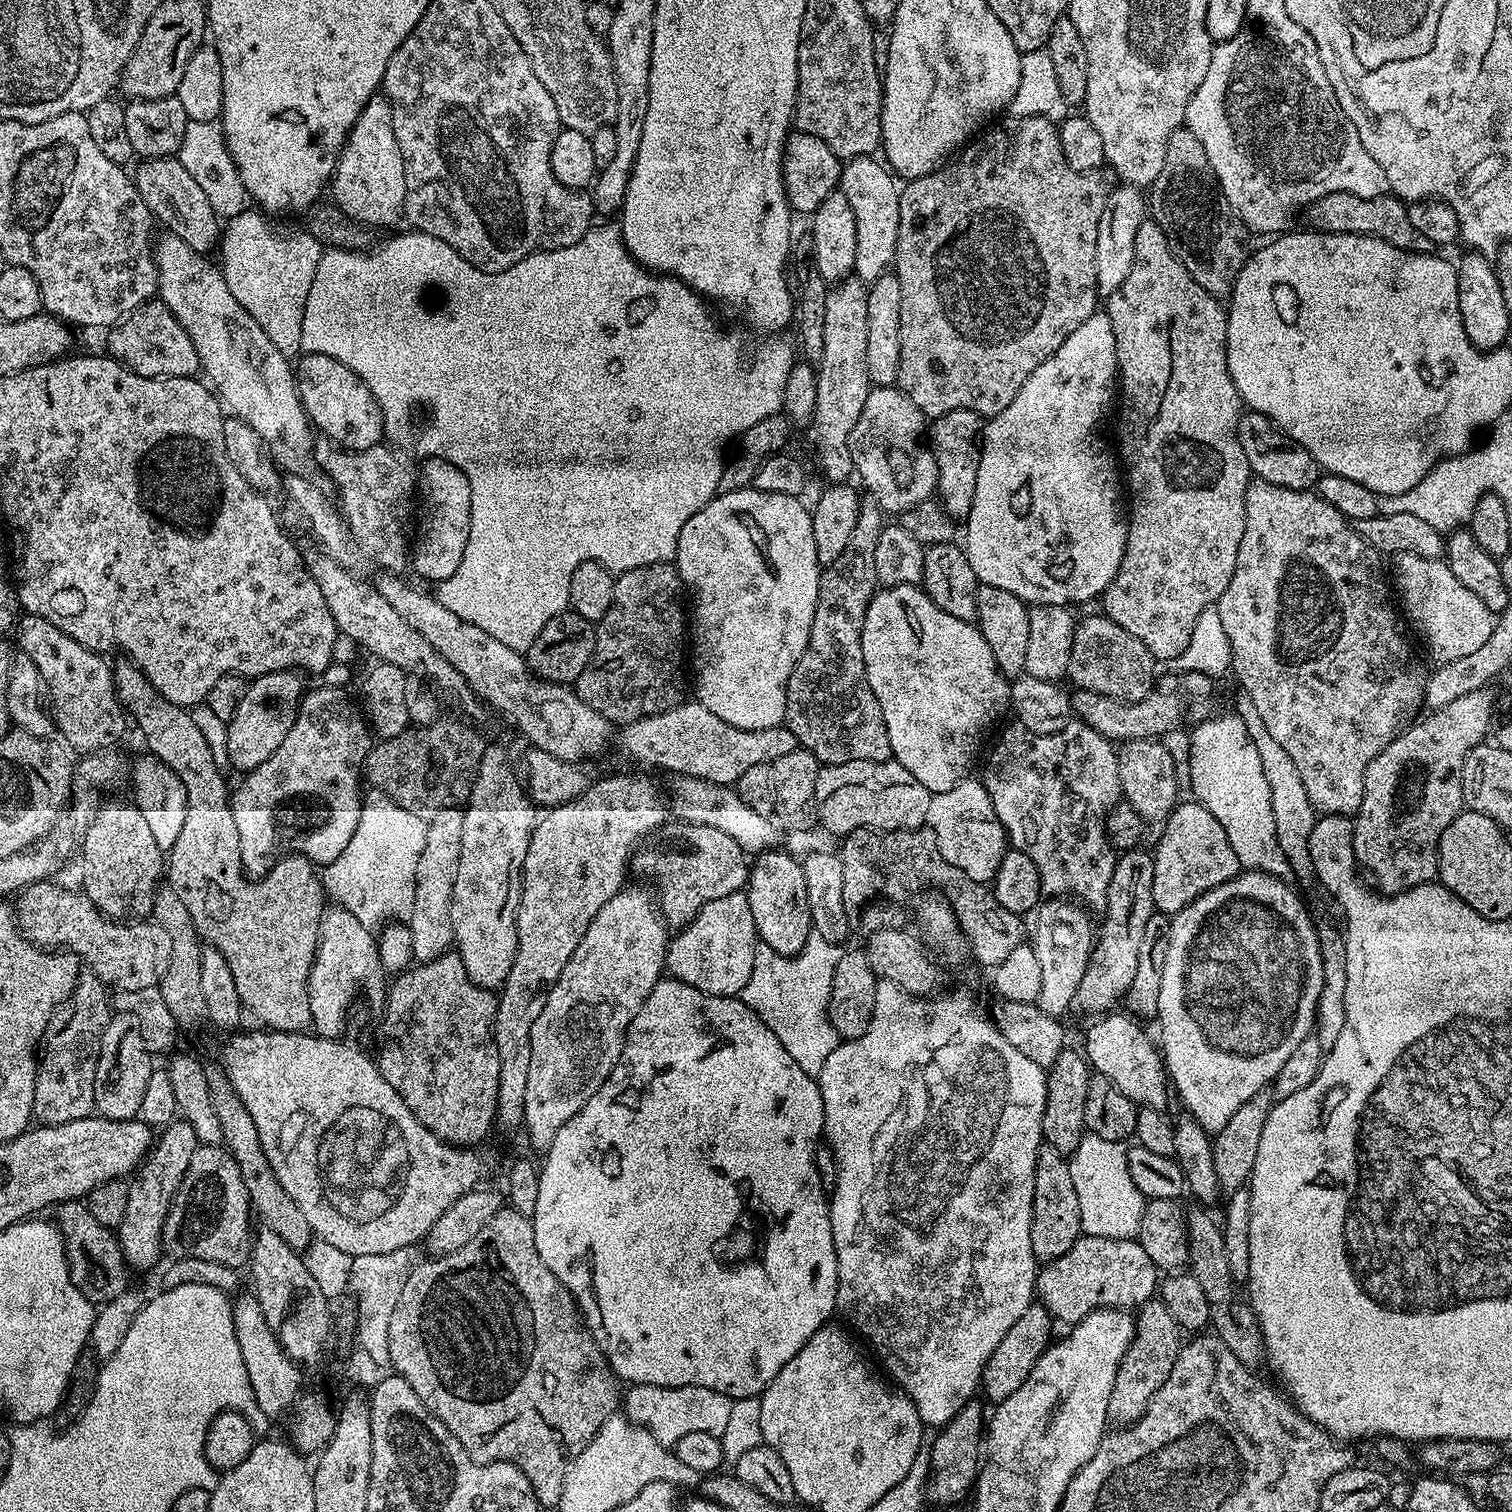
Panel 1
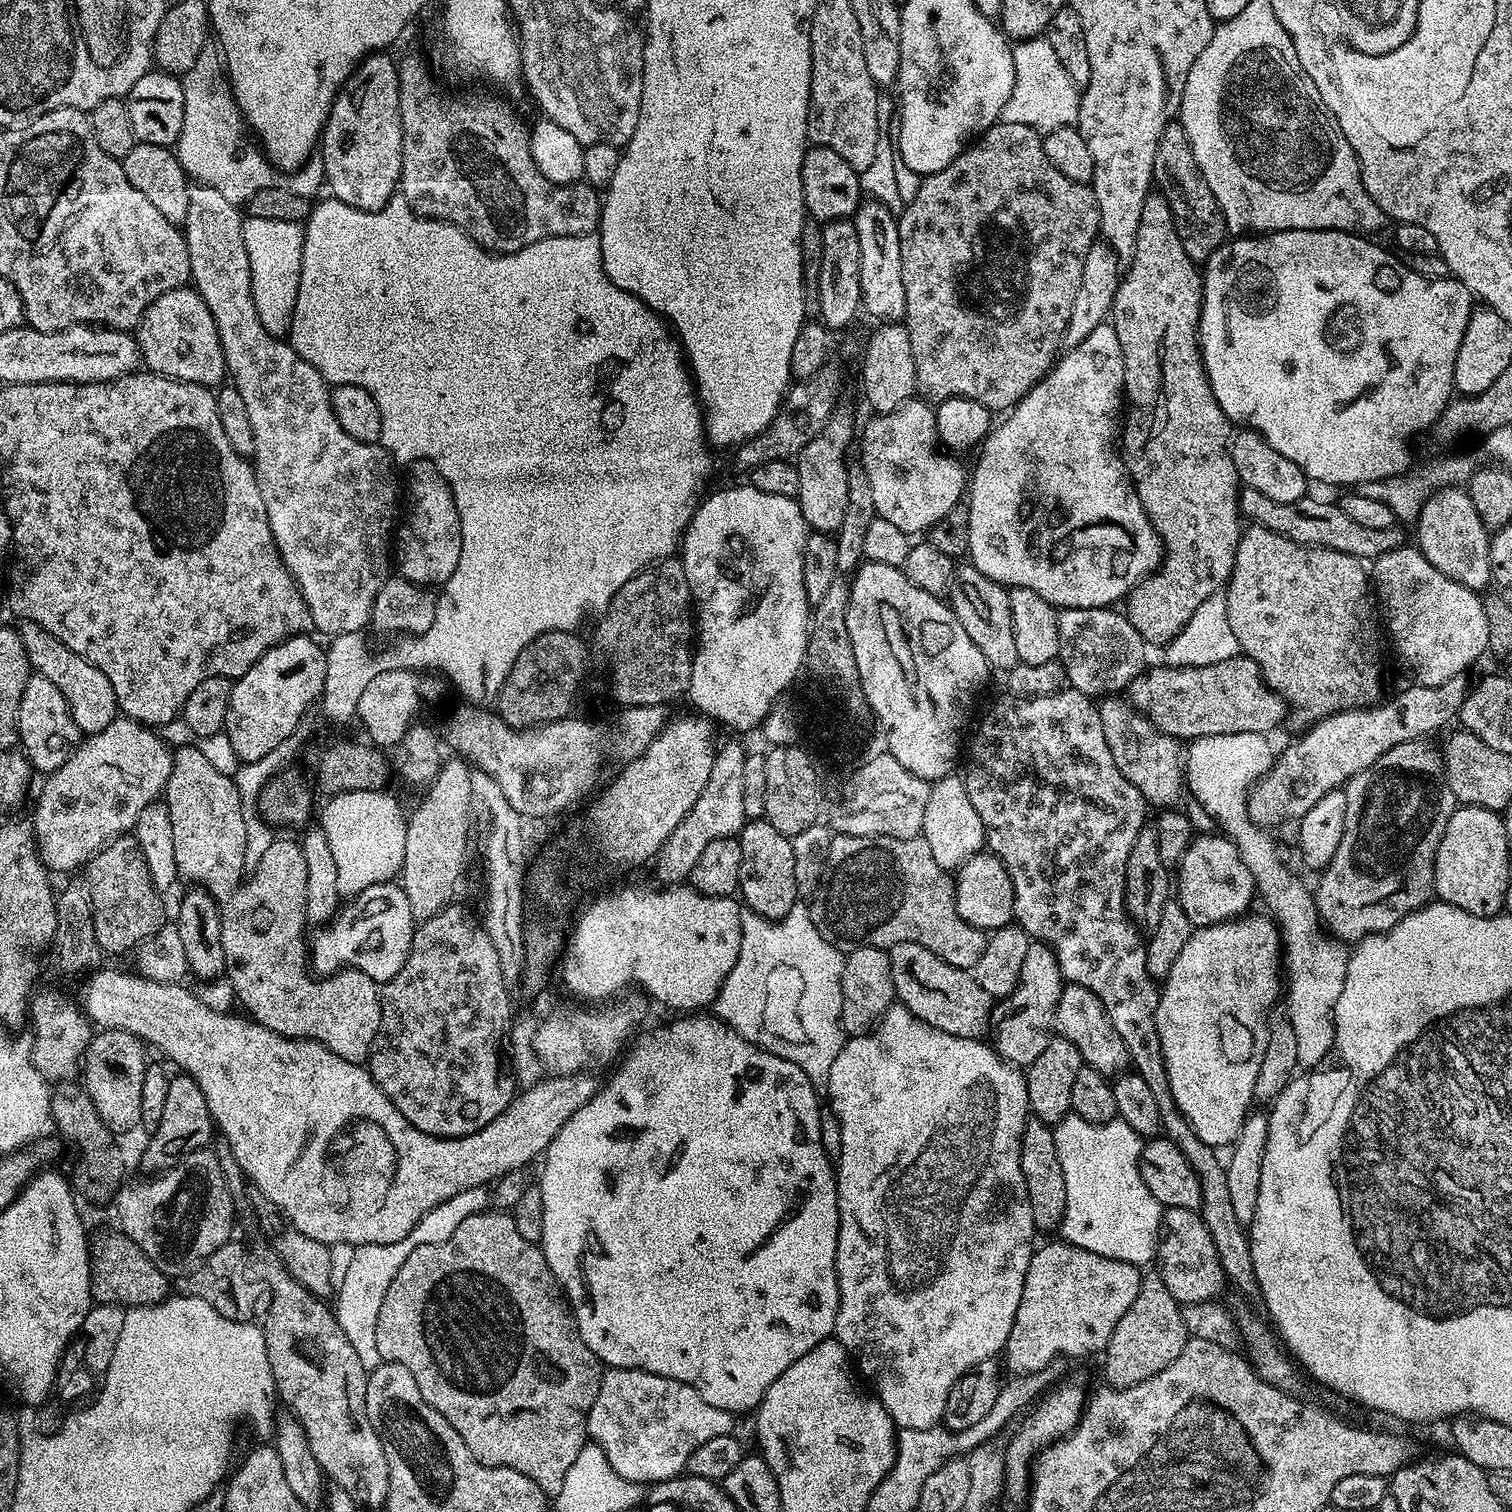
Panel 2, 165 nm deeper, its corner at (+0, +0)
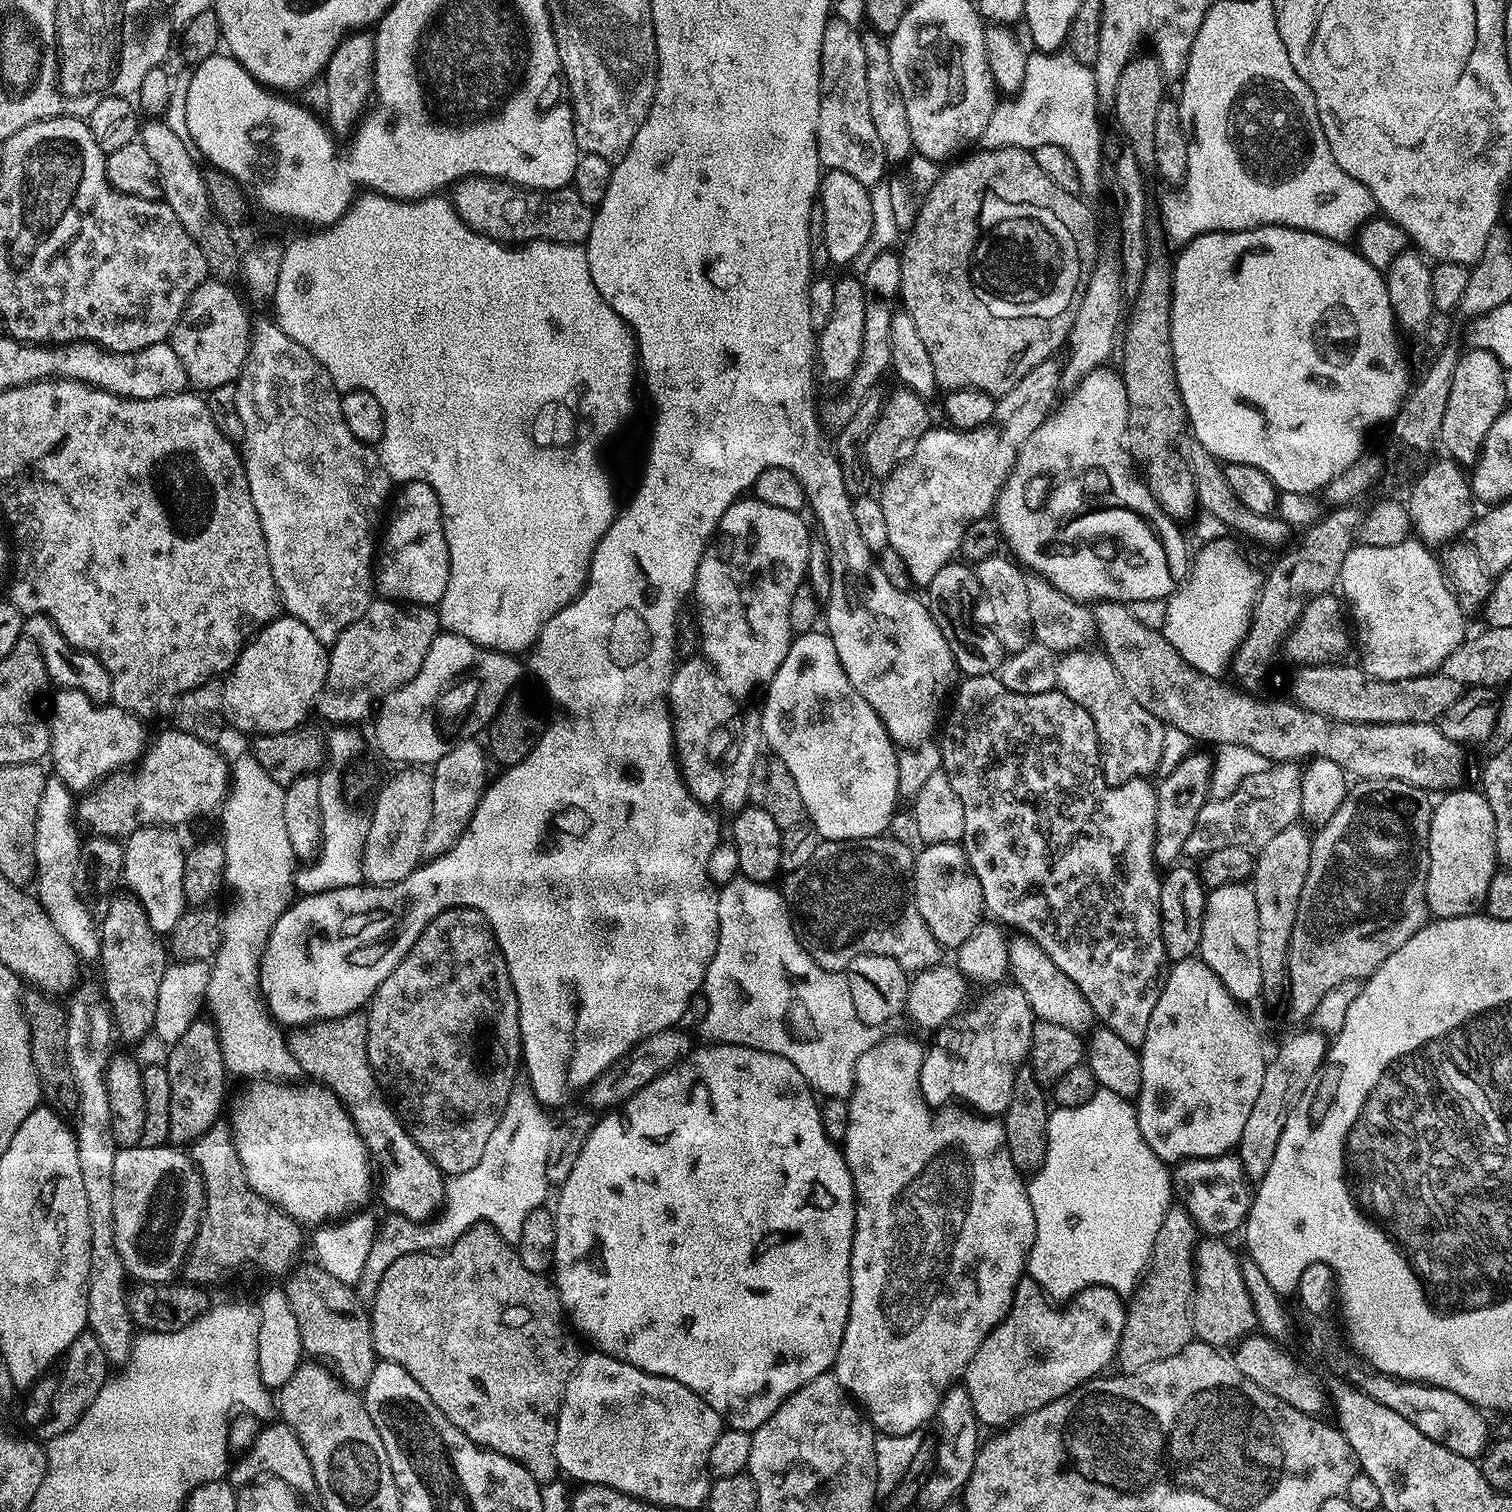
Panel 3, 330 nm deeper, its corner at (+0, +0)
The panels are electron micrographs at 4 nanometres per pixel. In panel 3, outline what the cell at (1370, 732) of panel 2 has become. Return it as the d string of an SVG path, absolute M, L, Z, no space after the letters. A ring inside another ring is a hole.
M1276 762L1264 772L1250 774L1226 798L1213 800L1209 798L1198 810L1198 822L1186 838L1184 856L1203 857L1222 846L1242 846L1249 850L1258 850L1270 842L1270 838L1282 834L1290 825L1301 819L1300 815L1300 778L1302 768L1296 762Z

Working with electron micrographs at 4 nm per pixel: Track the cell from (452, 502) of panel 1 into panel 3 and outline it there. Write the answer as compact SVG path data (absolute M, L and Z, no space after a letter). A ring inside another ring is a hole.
M410 480L401 488L394 496L396 513L388 524L388 537L383 537L382 555L374 564L374 588L385 600L436 606L446 594L446 582L450 582L450 554L438 494L425 480Z

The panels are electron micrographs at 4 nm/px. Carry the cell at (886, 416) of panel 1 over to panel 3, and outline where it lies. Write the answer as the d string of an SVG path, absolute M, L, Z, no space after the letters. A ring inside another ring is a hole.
M1056 358L1043 360L1041 364L1034 366L1034 370L1030 370L1030 374L1026 374L1026 378L1022 378L1022 382L1018 382L1018 386L1014 386L1014 390L996 400L996 409L988 423L980 428L963 430L951 426L929 427L927 432L916 437L910 448L912 453L905 460L903 457L883 477L884 489L878 492L878 499L882 506L882 515L886 518L886 531L890 534L888 547L902 554L906 570L910 570L913 585L928 585L934 574L942 570L942 566L953 563L954 557L960 551L966 526L970 526L970 522L975 520L985 519L995 509L1000 487L1015 466L1020 447L1057 407L1058 397L1061 395L1060 384L1062 385L1061 361Z

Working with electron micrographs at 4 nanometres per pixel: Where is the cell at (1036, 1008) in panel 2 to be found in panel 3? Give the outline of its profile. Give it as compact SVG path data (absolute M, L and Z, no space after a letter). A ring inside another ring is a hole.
M1012 982L985 992L988 993L972 1009L969 1007L967 1011L957 1012L935 1033L936 1049L925 1055L920 1067L920 1092L930 1106L947 1105L955 1101L952 1099L957 1096L958 1099L965 1100L960 1102L969 1109L993 1118L999 1117L1010 1106L1016 1075L1025 1067L1032 1045L1032 1007L1026 994Z

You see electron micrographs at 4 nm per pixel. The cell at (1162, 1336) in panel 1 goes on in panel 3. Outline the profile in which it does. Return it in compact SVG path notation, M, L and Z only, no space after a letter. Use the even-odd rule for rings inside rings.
M1179 1206L1171 1207L1166 1218L1162 1218L1162 1226L1158 1226L1152 1259L1126 1304L1122 1338L1116 1347L1116 1360L1125 1373L1149 1368L1154 1362L1162 1362L1192 1343L1194 1249L1197 1243L1198 1229L1188 1212Z

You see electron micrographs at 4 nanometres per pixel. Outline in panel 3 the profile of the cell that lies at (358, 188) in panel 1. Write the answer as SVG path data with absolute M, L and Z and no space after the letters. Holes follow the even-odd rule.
M357 30L344 37L334 50L326 69L330 102L326 109L326 124L333 133L348 132L361 123L364 107L374 96L376 83L376 37L371 31Z

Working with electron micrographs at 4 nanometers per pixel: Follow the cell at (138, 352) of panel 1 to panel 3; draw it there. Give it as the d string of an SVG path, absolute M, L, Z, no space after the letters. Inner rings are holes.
M209 278L200 283L192 291L192 297L184 306L184 312L178 318L170 337L174 354L178 354L178 362L188 375L188 383L196 390L211 390L218 386L235 384L240 376L242 366L248 357L248 347L252 341L253 321L248 321L248 312L244 309L245 301L234 289L220 278Z

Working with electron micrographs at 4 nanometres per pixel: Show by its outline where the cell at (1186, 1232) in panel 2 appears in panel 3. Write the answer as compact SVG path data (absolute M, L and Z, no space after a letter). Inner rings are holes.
M1205 1237L1194 1249L1194 1287L1192 1290L1192 1331L1195 1339L1215 1348L1235 1345L1241 1338L1255 1333L1256 1315L1250 1306L1250 1296L1242 1283L1241 1257L1236 1256L1229 1241L1219 1237Z

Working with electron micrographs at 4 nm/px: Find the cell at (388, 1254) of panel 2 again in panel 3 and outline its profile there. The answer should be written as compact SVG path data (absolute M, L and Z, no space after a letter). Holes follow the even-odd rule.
M517 1075L510 1090L510 1102L506 1102L506 1110L498 1126L494 1126L494 1134L490 1134L486 1141L486 1151L482 1158L478 1158L478 1166L466 1170L466 1174L447 1177L444 1201L438 1215L421 1222L388 1214L385 1220L379 1221L366 1266L362 1266L362 1276L354 1286L361 1301L372 1301L378 1282L382 1282L382 1274L386 1274L398 1258L415 1252L434 1252L441 1246L453 1244L473 1224L489 1224L502 1234L504 1240L520 1241L526 1214L541 1207L550 1191L546 1178L546 1153L550 1150L554 1121L544 1112L547 1112L545 1105L534 1094L527 1075Z

